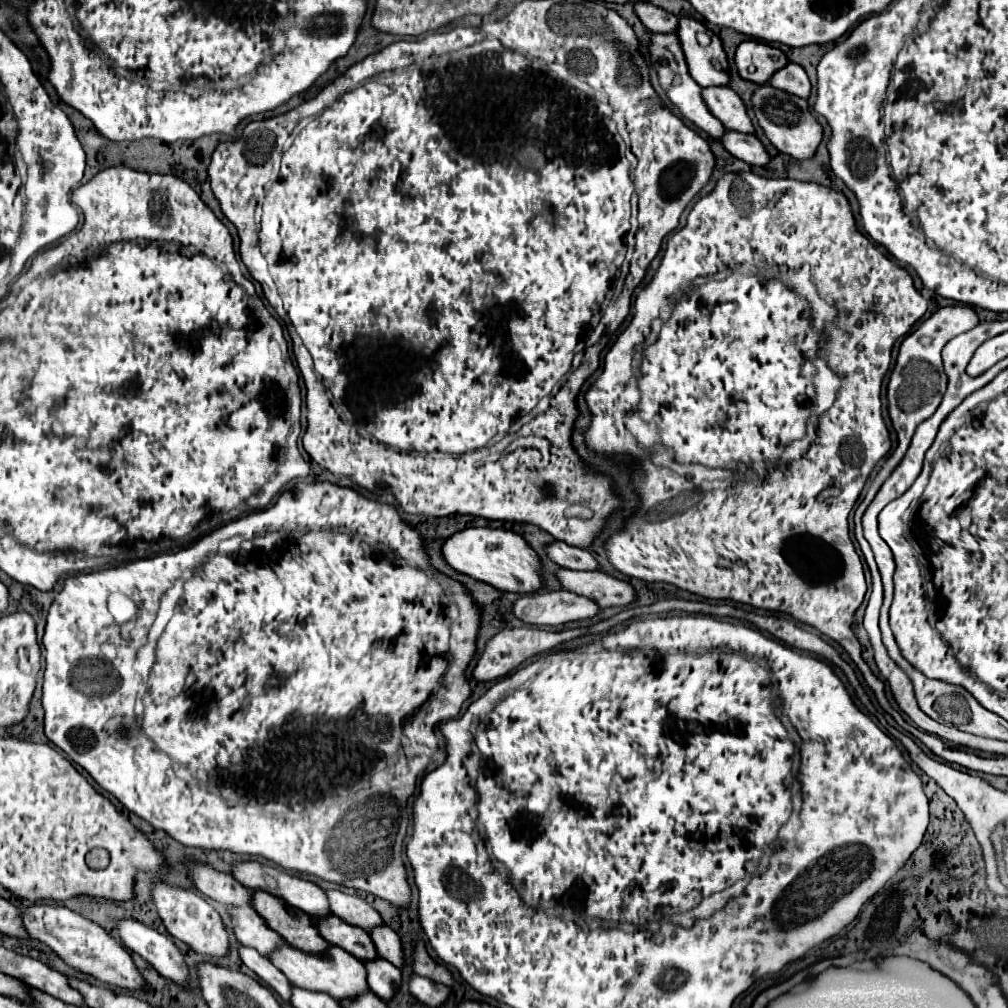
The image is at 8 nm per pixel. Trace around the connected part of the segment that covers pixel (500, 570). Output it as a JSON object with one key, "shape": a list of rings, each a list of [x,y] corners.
{"shape":[[[465,528],[445,540],[445,544],[441,546],[441,556],[453,570],[467,574],[503,592],[527,594],[539,590],[541,586],[537,554],[527,546],[523,536],[511,530]]]}

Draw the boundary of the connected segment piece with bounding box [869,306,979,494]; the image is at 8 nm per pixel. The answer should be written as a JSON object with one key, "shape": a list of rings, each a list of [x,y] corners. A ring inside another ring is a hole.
{"shape":[[[947,306],[941,308],[939,312],[935,312],[933,316],[929,316],[913,334],[909,334],[901,348],[899,348],[899,356],[895,362],[895,368],[891,372],[889,378],[889,388],[887,388],[887,400],[889,400],[889,416],[893,420],[893,428],[897,432],[897,448],[891,454],[891,458],[887,458],[887,462],[881,466],[879,474],[875,476],[875,480],[871,482],[869,494],[877,492],[881,488],[881,484],[891,476],[891,472],[897,468],[897,464],[903,460],[911,438],[915,434],[915,428],[927,420],[937,406],[941,404],[941,398],[945,394],[945,386],[947,386],[947,378],[945,378],[945,370],[943,370],[943,362],[941,362],[941,350],[943,346],[955,338],[961,332],[971,330],[973,326],[977,326],[977,314],[973,308],[969,306]]]}

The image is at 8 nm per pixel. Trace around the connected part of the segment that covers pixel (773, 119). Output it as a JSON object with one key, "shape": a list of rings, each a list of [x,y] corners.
{"shape":[[[763,84],[753,92],[751,106],[753,106],[757,122],[763,128],[765,136],[779,152],[789,154],[797,160],[805,160],[815,154],[815,150],[823,138],[823,128],[813,118],[813,114],[809,114],[807,100],[793,96],[793,94],[787,94],[783,90],[777,90],[771,84]]]}

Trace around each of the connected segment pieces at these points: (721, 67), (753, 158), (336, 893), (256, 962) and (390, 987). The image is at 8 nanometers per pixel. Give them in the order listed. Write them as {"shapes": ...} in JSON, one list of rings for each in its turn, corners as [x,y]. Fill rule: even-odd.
{"shapes":[[[[683,16],[679,18],[675,34],[681,42],[689,74],[699,86],[707,88],[707,86],[721,86],[729,82],[727,56],[723,52],[721,40],[713,32],[707,32],[707,28],[701,22]],[[701,32],[711,36],[711,42],[705,46],[697,40],[697,34]]],[[[725,130],[725,134],[721,136],[721,144],[735,158],[739,158],[751,166],[765,166],[769,162],[769,154],[765,152],[763,144],[753,134]]],[[[327,890],[327,898],[331,904],[331,912],[353,926],[369,930],[383,924],[379,912],[359,896],[351,896],[341,890]]],[[[239,944],[237,946],[237,952],[243,960],[243,964],[253,970],[267,986],[271,986],[283,1000],[289,1000],[291,996],[291,984],[287,980],[287,976],[281,974],[281,970],[277,970],[265,956],[261,956],[257,950],[249,948],[249,946],[243,946]]],[[[385,958],[365,960],[363,966],[367,970],[369,988],[375,990],[375,994],[379,994],[379,998],[383,998],[385,1002],[391,1000],[391,996],[395,992],[395,986],[399,986],[399,982],[401,982],[399,968],[393,966],[391,962],[387,962]]]]}

